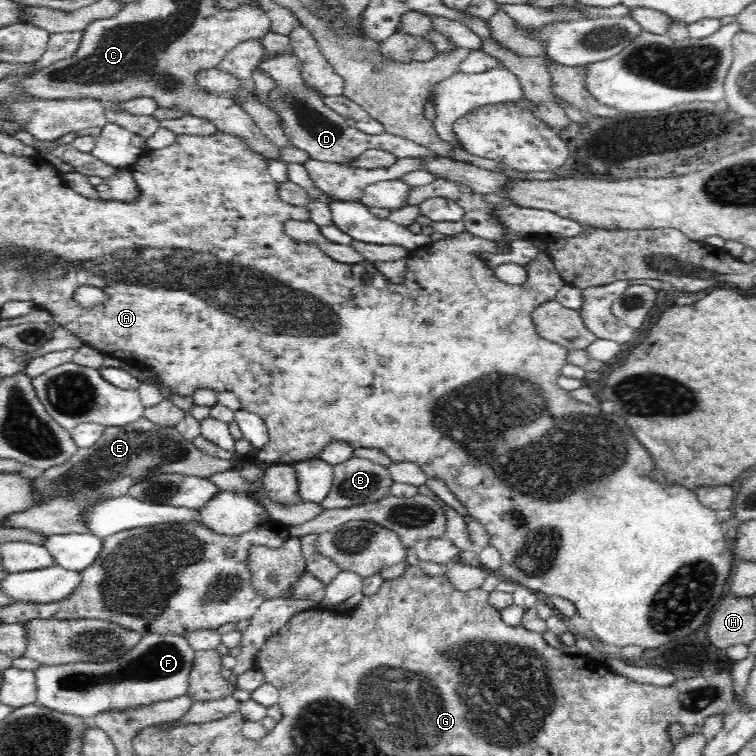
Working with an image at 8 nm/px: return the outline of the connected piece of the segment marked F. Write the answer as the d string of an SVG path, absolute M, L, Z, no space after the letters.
M148 633L123 657L108 662L71 662L36 668L38 702L50 710L91 719L102 712L124 712L186 694L195 650L178 634Z

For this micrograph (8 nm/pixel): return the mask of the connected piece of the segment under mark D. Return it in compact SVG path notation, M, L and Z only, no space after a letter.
M294 54L272 56L261 60L259 67L268 72L274 80L274 87L267 92L269 107L279 116L281 128L289 138L289 144L304 150L310 158L331 163L348 164L359 157L365 150L380 148L395 154L397 158L437 157L425 146L411 140L388 134L386 132L372 135L349 126L342 115L330 109L324 103L324 95L320 91L308 87L302 79L302 63Z

